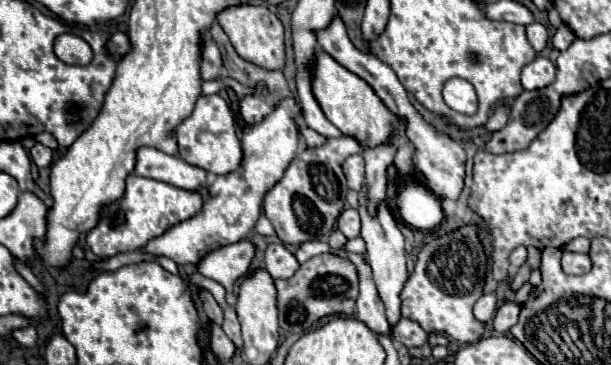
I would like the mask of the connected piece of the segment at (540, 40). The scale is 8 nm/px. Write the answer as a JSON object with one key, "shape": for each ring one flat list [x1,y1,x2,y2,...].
{"shape":[[532,22,532,24,526,26,526,36,528,36,528,42,532,44,532,48,534,48,536,52,542,52,542,50,546,48,549,39,546,26,542,26,542,24,538,24,538,22]]}

